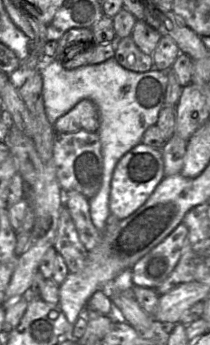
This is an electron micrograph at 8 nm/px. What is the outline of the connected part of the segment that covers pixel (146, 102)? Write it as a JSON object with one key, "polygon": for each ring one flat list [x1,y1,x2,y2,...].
{"polygon":[[115,57,102,63,85,65,76,69,66,69,57,59,47,60,40,67,43,80,42,95,45,113,50,124,54,125,56,120,69,112,82,99,91,100,97,107,99,113,98,133,103,156,103,177,102,184,97,194,89,200,90,216,95,227,100,231,105,231,106,219,111,214,109,209,109,195,111,180,114,168,120,158,133,147,142,142,142,137,147,128,155,125,158,115,165,102,168,77,166,71,153,68,147,72,134,72,122,67]]}

